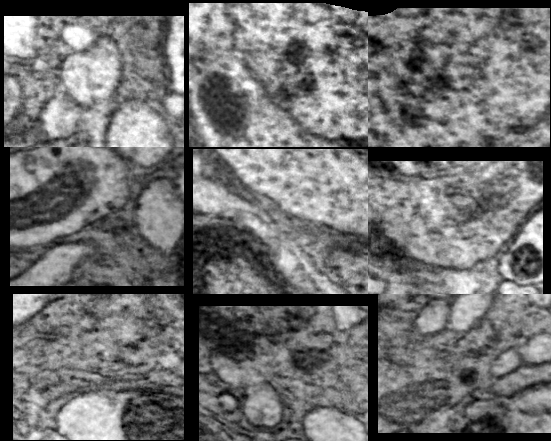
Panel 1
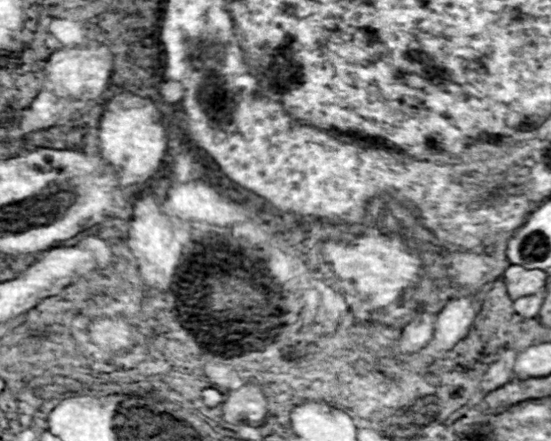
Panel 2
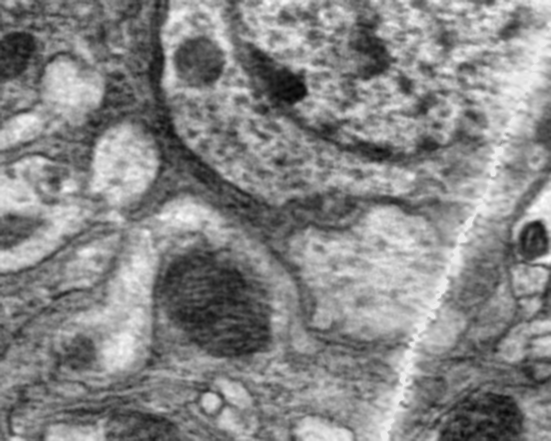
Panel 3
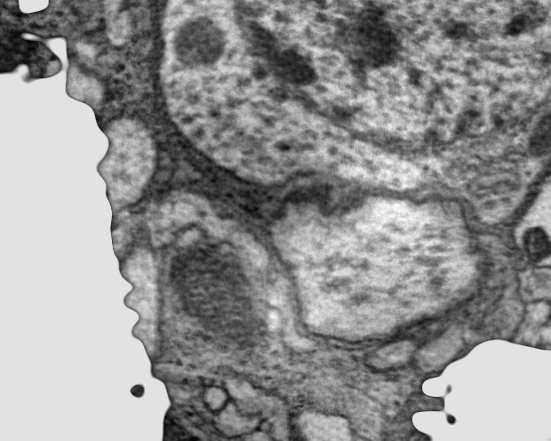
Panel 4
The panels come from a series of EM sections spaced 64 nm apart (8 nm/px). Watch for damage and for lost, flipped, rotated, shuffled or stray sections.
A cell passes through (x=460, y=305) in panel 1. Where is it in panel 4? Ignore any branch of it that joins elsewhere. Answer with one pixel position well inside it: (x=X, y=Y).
(x=436, y=356)

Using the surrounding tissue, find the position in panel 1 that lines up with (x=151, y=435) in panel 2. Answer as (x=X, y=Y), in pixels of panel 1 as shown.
(x=163, y=431)

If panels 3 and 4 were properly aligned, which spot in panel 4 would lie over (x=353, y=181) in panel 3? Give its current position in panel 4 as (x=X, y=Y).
(x=364, y=173)

